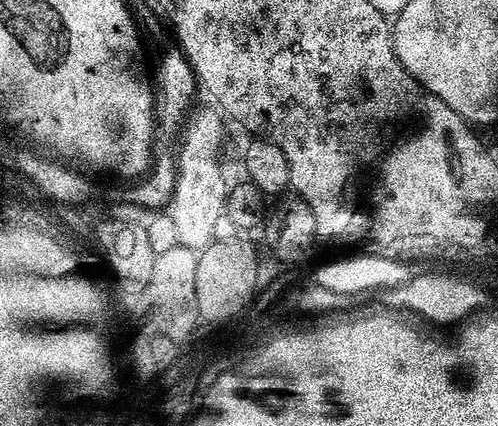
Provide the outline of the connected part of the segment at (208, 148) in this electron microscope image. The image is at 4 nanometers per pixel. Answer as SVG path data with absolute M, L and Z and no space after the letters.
M193 110L183 128L184 144L178 147L178 174L170 204L180 246L197 253L214 242L214 228L217 218L224 214L224 202L230 186L229 180L224 180L224 171L220 168L225 120L219 110L211 110Z

